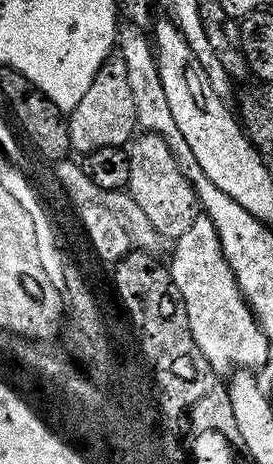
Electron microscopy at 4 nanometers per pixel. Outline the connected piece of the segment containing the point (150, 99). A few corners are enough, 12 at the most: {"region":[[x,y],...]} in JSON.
{"region":[[123,23],[117,55],[129,75],[140,130],[190,158],[144,30]]}

